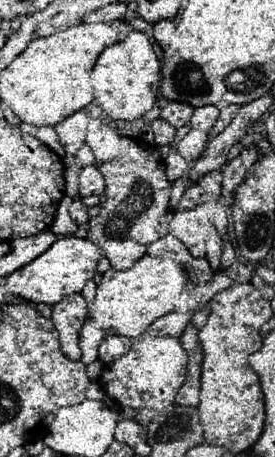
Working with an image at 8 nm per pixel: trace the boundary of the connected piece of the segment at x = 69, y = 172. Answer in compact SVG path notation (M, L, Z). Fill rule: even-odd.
M68 167L65 169L65 194L71 195L73 199L81 199L79 197L79 176L80 169L77 167Z

